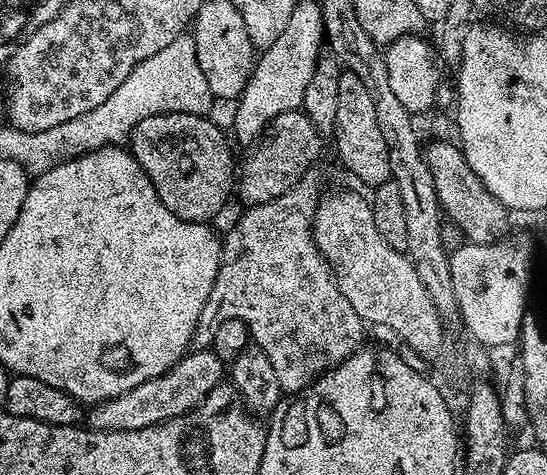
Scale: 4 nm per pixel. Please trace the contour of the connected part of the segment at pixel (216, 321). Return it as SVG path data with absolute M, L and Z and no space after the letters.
M307 173L288 193L284 193L267 203L256 203L245 208L246 212L239 217L238 224L222 239L222 264L218 266L216 281L212 285L212 293L208 297L204 309L200 309L200 321L196 321L196 329L192 340L195 348L213 348L216 329L220 329L220 325L224 325L224 321L232 321L233 319L244 321L250 330L251 340L261 351L268 353L268 361L272 361L272 369L276 369L276 381L280 381L283 392L286 393L290 393L290 391L300 393L326 372L331 371L334 367L339 367L345 359L353 357L363 346L362 330L364 330L364 324L362 318L358 316L356 309L352 309L352 305L348 305L348 297L344 297L344 293L340 293L338 283L334 280L333 273L330 272L330 266L326 263L324 256L318 252L318 246L314 240L314 214L318 208L319 198L318 179L314 176L314 173Z

